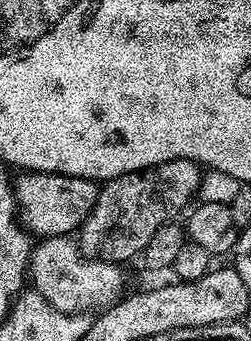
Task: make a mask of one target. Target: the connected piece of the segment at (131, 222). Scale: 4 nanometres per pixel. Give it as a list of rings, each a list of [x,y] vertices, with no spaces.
[[[168,160],[142,172],[104,181],[91,214],[79,229],[81,253],[88,259],[118,266],[124,265],[124,260],[133,260],[136,256],[138,259],[144,253],[147,242],[151,242],[155,230],[170,223],[176,212],[184,213],[190,207],[189,199],[192,201],[196,197],[202,175],[202,165],[193,160]]]

